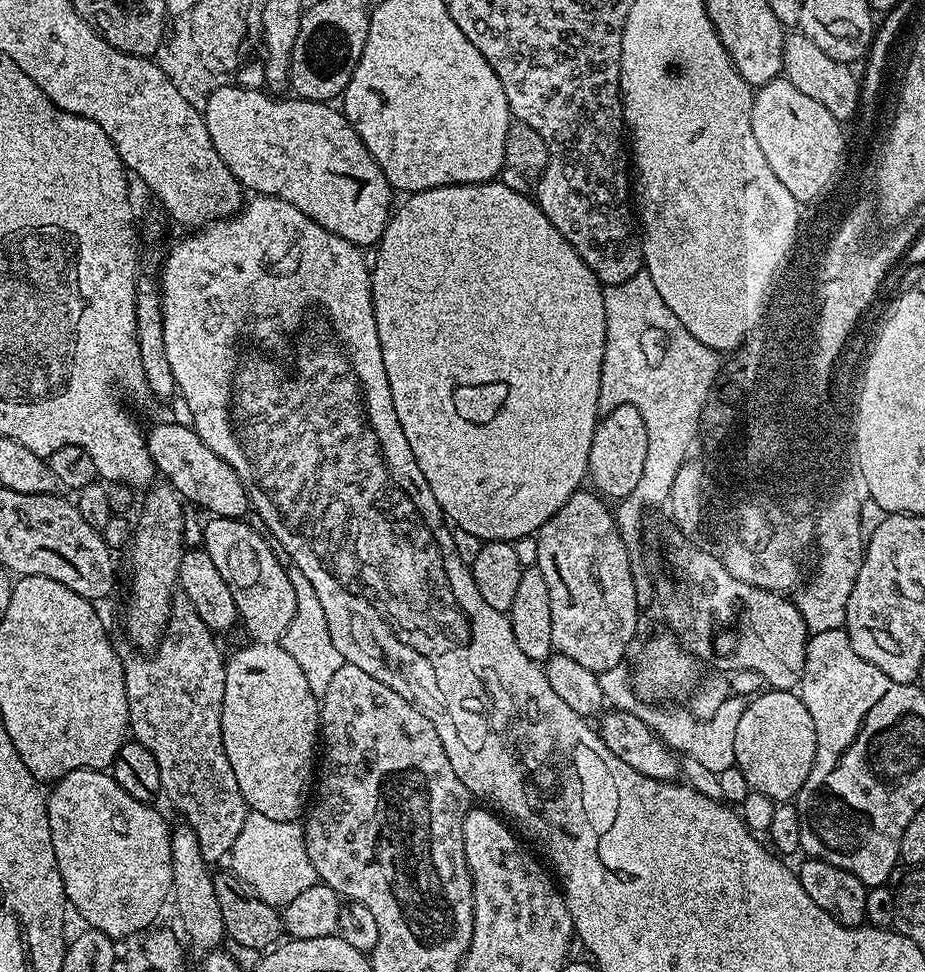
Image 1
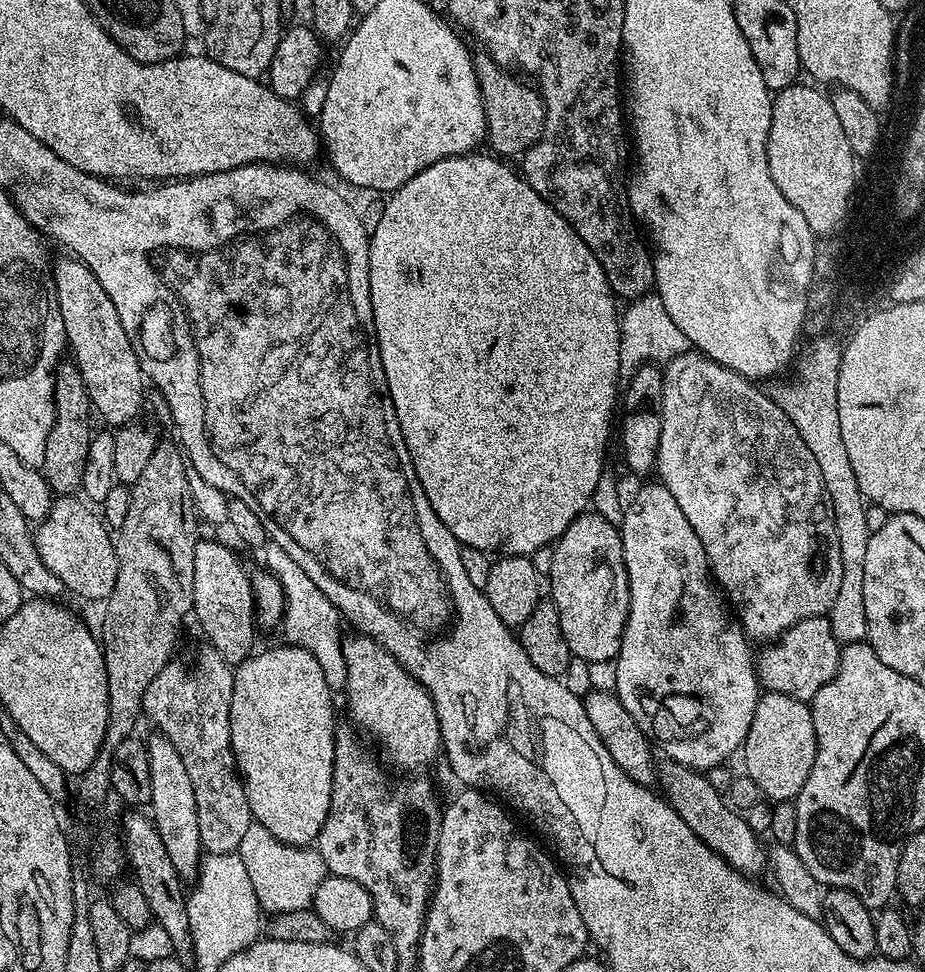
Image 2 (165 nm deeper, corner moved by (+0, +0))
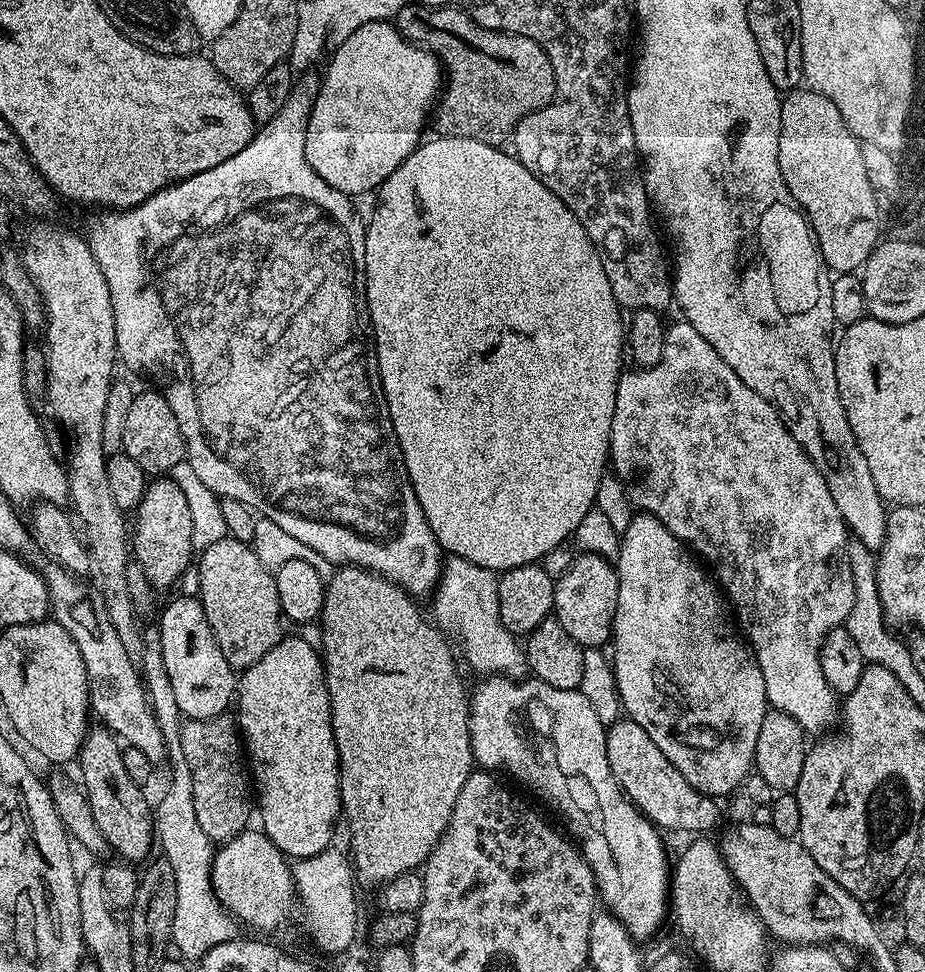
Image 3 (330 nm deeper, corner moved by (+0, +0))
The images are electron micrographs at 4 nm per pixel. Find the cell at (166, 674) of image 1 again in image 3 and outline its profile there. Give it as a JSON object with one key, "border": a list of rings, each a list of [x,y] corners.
{"border":[[[223,714],[209,720],[185,719],[180,726],[178,752],[189,762],[195,813],[203,833],[212,842],[232,840],[239,832],[245,831],[249,827],[248,815],[254,812],[250,780],[242,759],[242,736],[238,731],[237,717],[230,715]]]}

